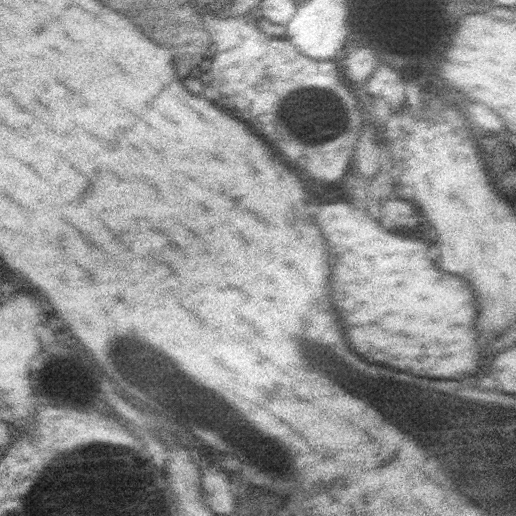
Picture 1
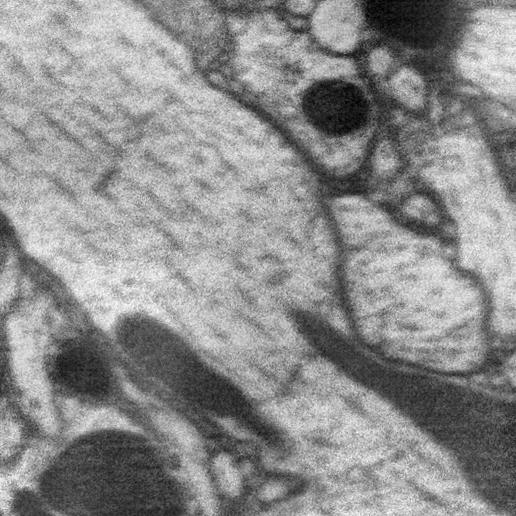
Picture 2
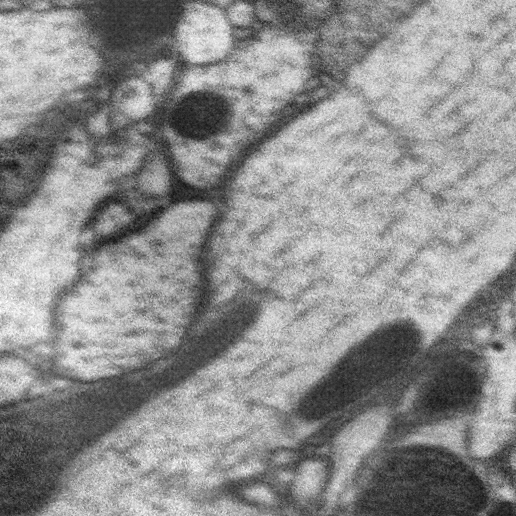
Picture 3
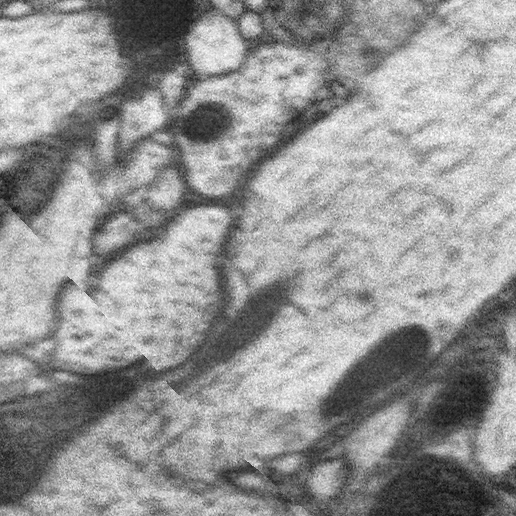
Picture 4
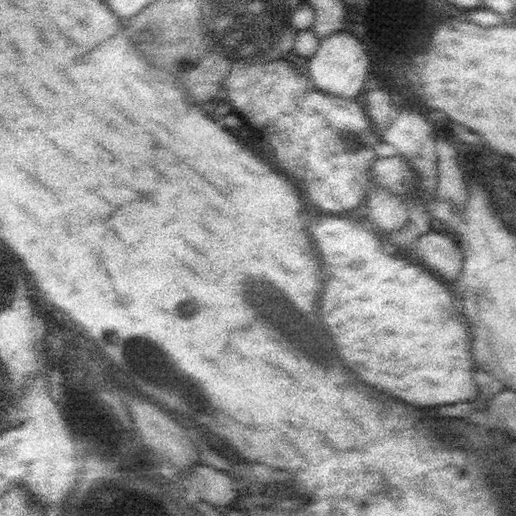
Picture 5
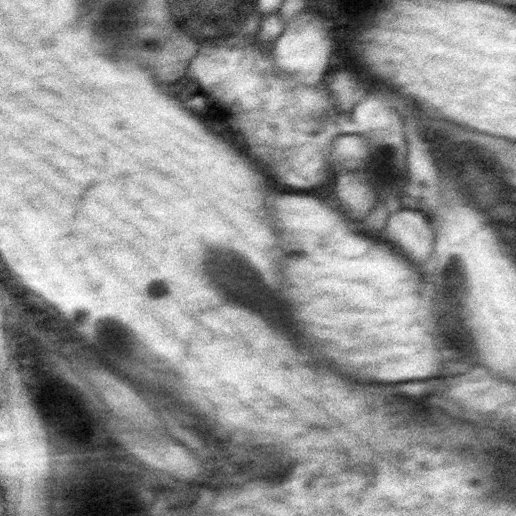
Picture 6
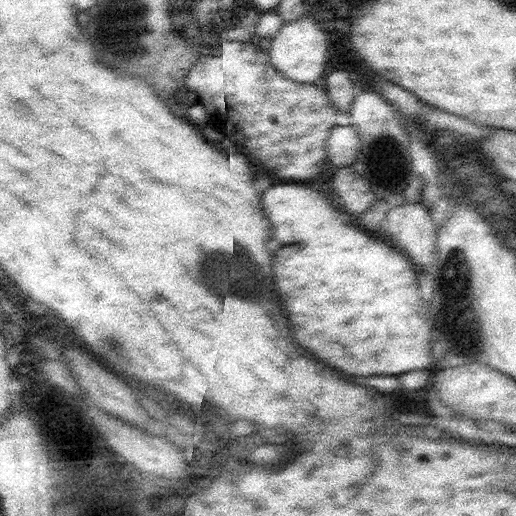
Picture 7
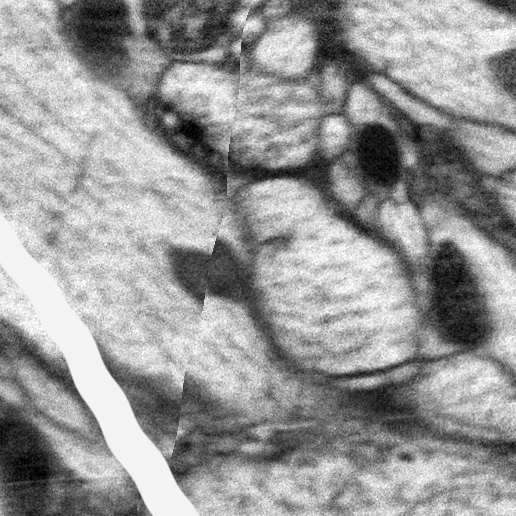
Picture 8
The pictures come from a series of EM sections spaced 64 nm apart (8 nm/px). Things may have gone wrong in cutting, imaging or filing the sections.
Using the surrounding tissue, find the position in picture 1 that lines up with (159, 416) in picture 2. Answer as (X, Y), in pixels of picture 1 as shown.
(143, 427)

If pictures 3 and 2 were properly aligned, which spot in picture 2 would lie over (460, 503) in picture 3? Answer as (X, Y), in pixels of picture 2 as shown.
(70, 490)

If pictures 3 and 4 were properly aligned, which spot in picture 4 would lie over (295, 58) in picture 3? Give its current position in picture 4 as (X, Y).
(303, 65)

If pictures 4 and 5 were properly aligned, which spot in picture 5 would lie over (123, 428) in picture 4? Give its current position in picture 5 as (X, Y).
(411, 458)

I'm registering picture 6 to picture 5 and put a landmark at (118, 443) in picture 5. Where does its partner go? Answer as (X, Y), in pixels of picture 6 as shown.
(91, 424)

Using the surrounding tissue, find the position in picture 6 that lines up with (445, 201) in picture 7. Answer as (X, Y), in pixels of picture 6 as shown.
(445, 209)

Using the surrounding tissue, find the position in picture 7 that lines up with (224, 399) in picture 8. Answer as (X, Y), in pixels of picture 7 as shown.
(238, 402)

